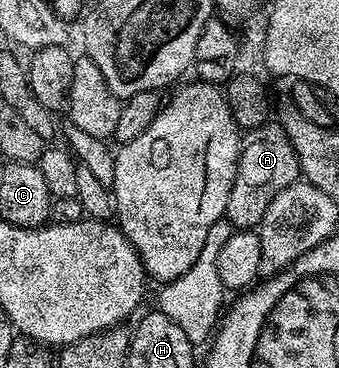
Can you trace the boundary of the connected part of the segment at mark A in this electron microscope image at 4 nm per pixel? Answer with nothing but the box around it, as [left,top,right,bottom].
[224,121,301,229]

